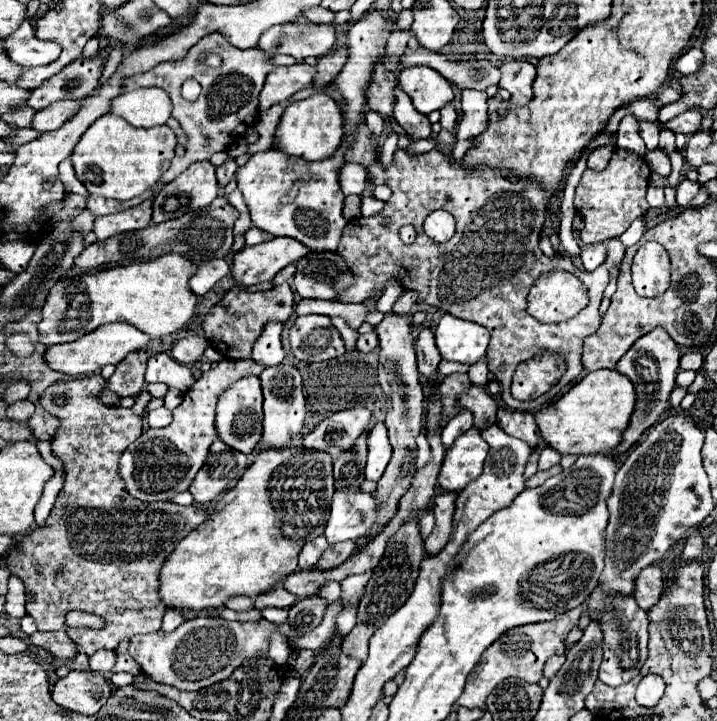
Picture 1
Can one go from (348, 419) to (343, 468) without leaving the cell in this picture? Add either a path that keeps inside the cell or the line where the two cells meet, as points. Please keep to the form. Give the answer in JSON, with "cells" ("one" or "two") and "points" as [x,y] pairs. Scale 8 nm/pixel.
{"cells":"two","points":[[333,459],[336,459],[342,452],[348,451],[362,435],[362,432],[365,432],[366,428],[370,425]]}

